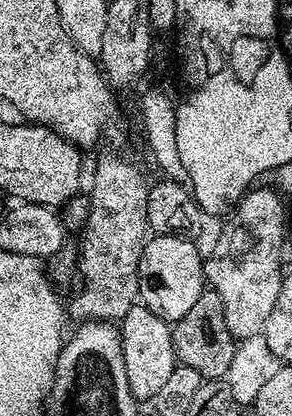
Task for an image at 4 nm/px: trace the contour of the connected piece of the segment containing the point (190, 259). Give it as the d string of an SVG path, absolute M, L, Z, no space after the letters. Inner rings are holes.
M154 235L147 238L144 253L140 257L138 270L138 297L141 306L152 309L160 318L173 325L177 323L204 290L202 264L203 252L198 252L199 244L192 239L181 239L175 235Z

